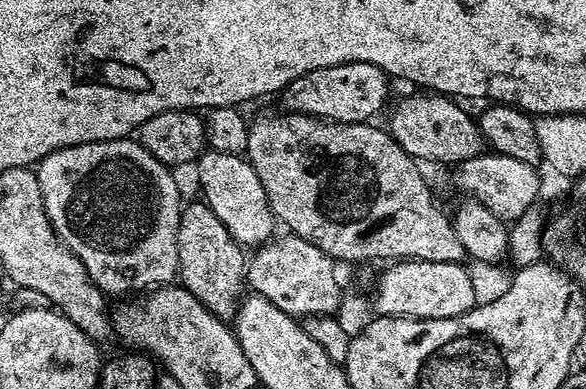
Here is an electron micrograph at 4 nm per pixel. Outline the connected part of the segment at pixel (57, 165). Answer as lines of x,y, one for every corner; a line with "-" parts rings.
125,138
123,140
103,140
102,142
90,142
89,144
79,144
69,148
59,148
44,157
39,164
35,165
36,181
42,192
42,202
46,218
52,223
52,229
56,231
56,237
72,251
82,262
90,274
92,281
100,287
100,291
105,294
120,296
123,292
132,292
135,288
148,288
153,286
168,286
177,279
180,263
178,262
178,226
180,225
180,210
182,199
180,200
180,188
176,185
176,180
168,165
158,162
154,154
150,154
136,138

